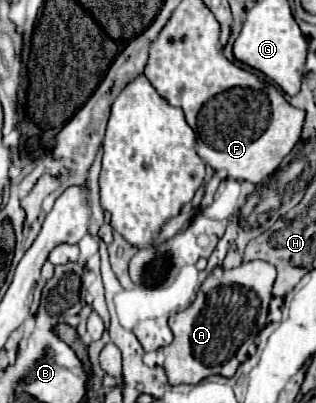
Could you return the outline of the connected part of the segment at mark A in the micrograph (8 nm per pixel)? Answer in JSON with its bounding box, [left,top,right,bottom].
[163,261,275,385]

